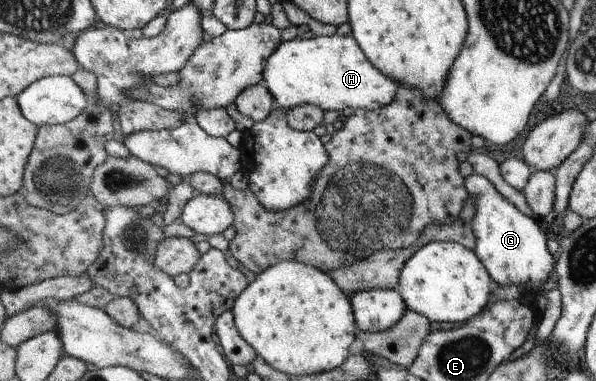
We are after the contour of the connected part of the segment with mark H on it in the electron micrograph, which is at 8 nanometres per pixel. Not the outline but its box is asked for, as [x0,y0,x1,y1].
[263,34,400,111]

